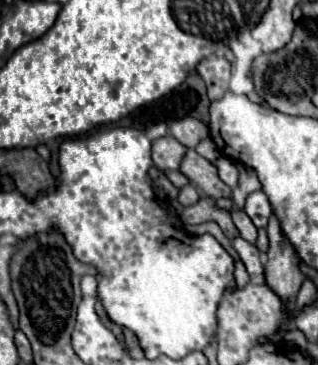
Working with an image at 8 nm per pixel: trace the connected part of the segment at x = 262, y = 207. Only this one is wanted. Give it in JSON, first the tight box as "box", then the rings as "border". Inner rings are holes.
{"box":[245,192,271,228],"border":[[[251,192],[245,202],[245,214],[257,228],[265,228],[271,216],[271,206],[267,202],[267,196],[263,192]]]}

